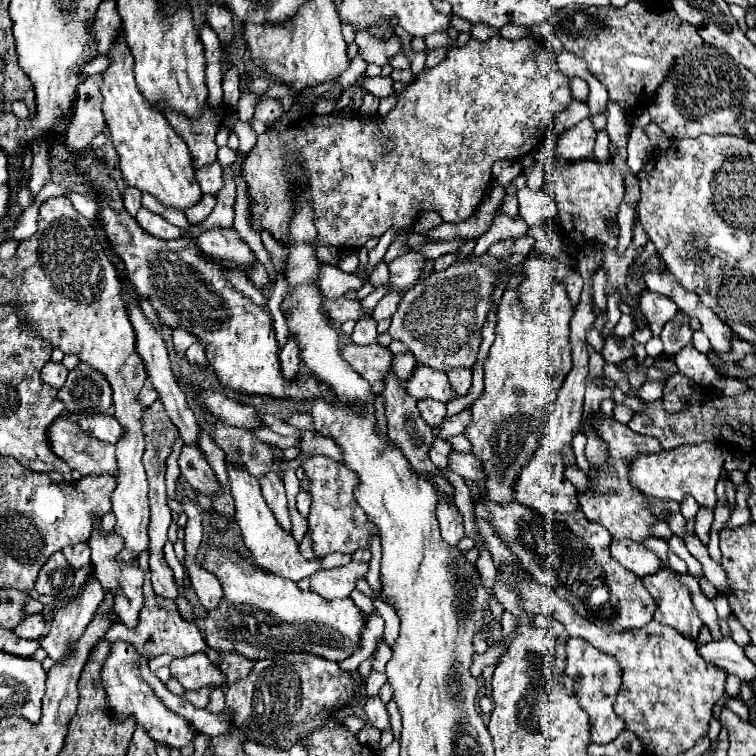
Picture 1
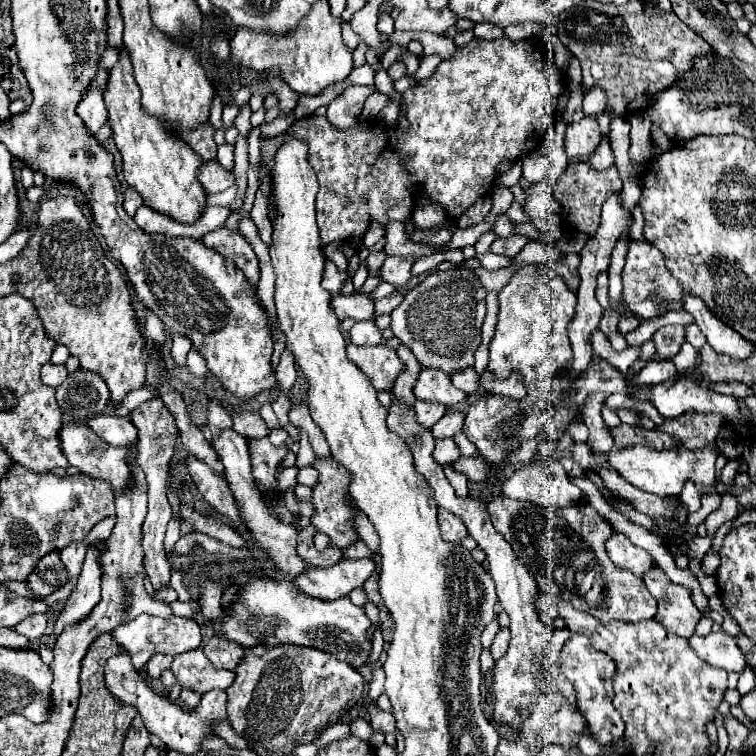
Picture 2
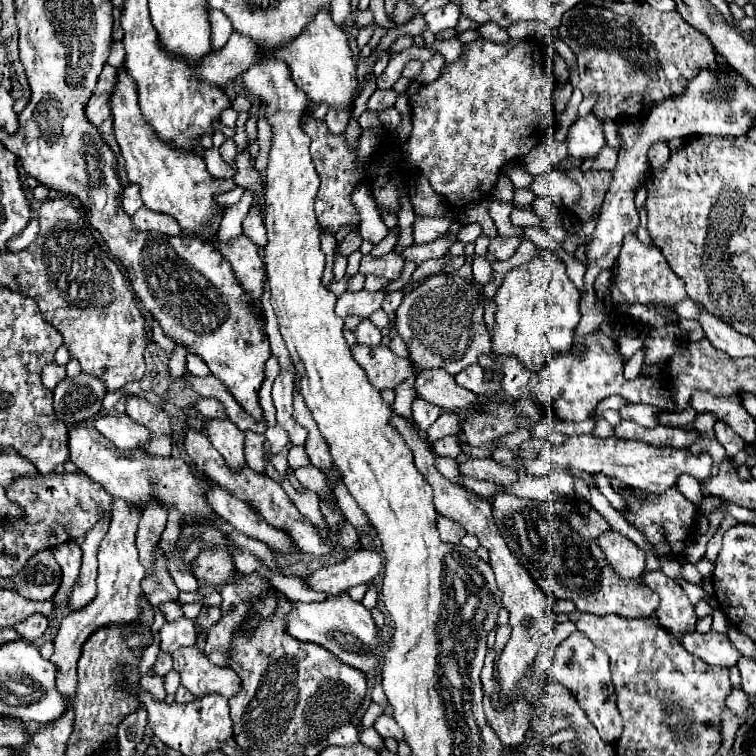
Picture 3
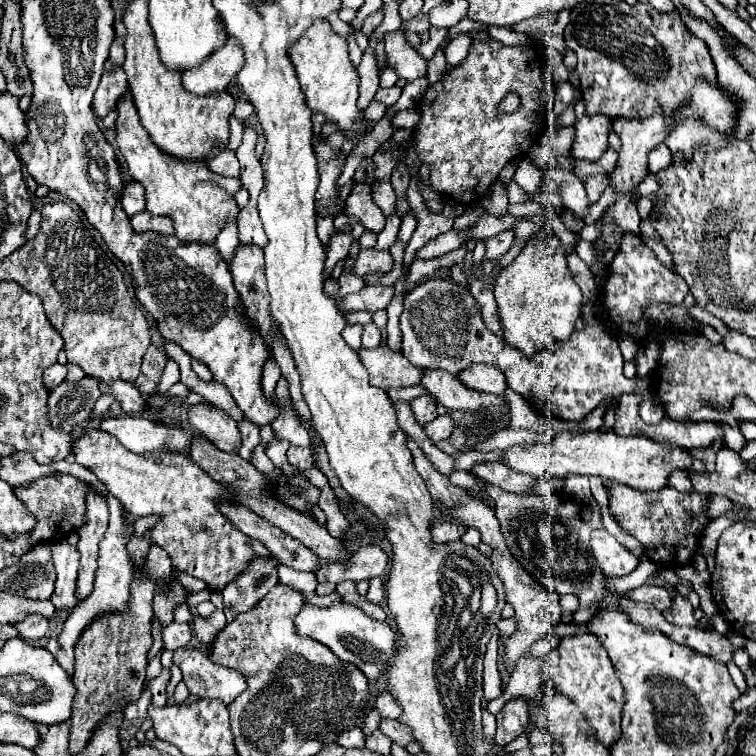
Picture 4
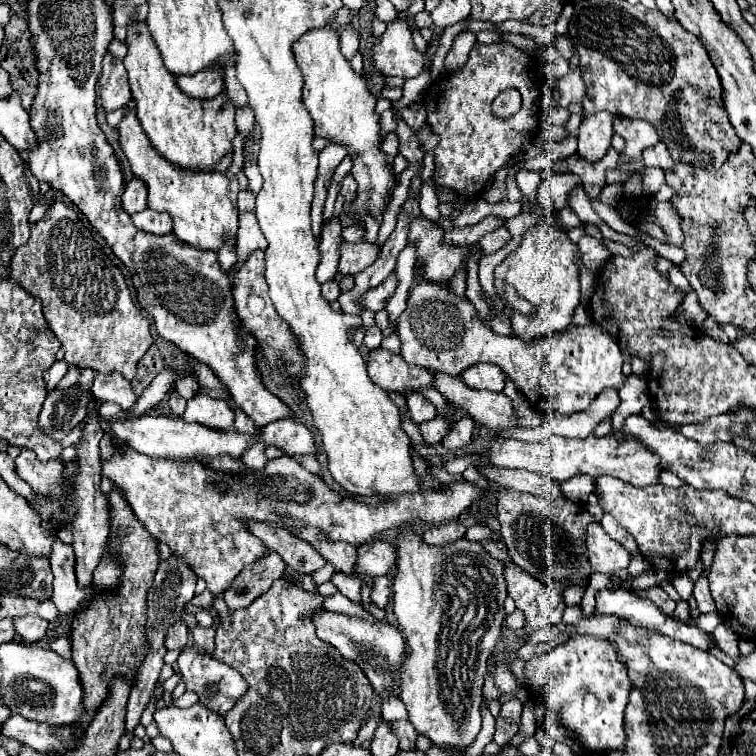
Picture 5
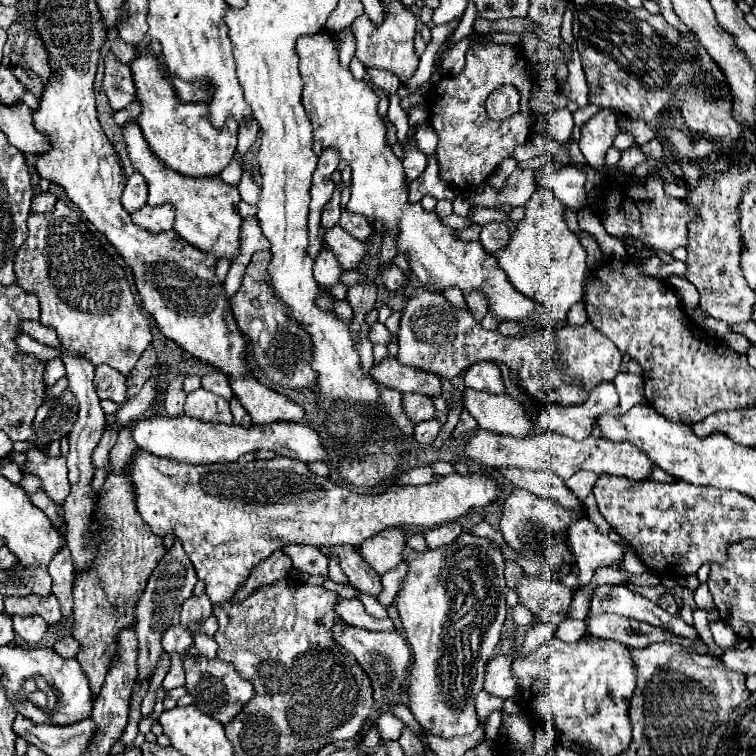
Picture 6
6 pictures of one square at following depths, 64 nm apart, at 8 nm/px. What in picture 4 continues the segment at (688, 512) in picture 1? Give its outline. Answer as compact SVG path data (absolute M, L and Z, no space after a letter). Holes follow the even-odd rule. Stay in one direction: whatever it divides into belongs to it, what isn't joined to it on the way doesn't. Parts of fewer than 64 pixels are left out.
M676 470L668 476L668 486L676 488L676 490L692 490L692 484L690 484L690 478L682 472L682 470Z

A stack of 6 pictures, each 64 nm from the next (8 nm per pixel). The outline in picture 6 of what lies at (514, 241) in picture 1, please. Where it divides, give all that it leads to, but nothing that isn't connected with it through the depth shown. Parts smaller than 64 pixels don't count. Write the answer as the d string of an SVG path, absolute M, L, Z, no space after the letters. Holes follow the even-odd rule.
M488 222L482 224L480 230L480 242L484 246L486 252L494 254L498 250L502 250L510 240L510 228L504 222Z

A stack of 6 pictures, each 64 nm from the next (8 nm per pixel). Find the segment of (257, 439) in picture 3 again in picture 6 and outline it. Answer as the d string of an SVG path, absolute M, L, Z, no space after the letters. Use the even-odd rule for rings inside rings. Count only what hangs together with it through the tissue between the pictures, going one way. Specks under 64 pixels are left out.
M236 396L230 400L230 410L232 410L232 414L234 414L234 424L238 424L238 426L250 426L250 424L252 424L246 408L238 402Z

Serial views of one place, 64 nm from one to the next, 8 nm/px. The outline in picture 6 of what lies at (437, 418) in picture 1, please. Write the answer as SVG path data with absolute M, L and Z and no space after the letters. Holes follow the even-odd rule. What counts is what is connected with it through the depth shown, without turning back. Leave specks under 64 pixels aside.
M402 394L402 408L414 424L434 418L434 402L424 394Z

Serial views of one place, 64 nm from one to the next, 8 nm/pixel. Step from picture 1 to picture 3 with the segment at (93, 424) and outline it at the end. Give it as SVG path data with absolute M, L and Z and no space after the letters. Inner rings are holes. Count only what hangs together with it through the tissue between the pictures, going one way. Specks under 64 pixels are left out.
M108 414L108 416L100 416L96 420L96 430L102 432L114 446L122 448L122 450L136 450L142 448L144 444L148 444L150 440L150 432L144 424L134 422L130 416L126 414Z

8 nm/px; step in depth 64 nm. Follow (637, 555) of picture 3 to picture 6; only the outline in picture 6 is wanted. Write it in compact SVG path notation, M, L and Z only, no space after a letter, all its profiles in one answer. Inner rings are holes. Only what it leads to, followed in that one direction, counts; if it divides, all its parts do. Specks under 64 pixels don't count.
M580 518L570 524L566 532L566 544L574 552L576 570L582 584L590 582L596 568L622 562L624 554L624 550L616 542L608 540L608 536L600 534L588 518Z

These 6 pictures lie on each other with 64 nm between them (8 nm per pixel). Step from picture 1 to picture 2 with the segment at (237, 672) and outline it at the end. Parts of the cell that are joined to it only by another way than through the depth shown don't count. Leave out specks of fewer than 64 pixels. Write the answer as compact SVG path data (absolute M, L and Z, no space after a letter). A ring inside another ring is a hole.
M214 636L210 638L210 642L202 648L204 654L212 660L212 664L216 668L226 668L226 670L234 670L238 660L242 658L242 648L238 644L234 644L232 640Z

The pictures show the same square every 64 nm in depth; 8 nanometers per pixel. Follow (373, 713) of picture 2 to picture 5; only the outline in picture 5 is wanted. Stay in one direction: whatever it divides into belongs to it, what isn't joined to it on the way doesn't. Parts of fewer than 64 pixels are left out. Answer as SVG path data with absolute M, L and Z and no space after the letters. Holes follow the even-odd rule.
M400 720L400 722L394 722L392 728L394 728L394 732L400 738L400 750L414 752L416 750L416 738L418 738L414 726L408 720Z

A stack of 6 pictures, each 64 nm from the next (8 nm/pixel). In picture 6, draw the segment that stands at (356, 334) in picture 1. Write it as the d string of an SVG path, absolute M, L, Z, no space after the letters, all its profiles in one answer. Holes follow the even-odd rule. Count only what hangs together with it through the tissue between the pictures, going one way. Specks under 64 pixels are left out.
M374 322L372 326L370 326L370 332L368 332L368 338L370 338L370 342L372 344L390 344L392 342L392 338L394 338L394 334L382 324L382 322Z

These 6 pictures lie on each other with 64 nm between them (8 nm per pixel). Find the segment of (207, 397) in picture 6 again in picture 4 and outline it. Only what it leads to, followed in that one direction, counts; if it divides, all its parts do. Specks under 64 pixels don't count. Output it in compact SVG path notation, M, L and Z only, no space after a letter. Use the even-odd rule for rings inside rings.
M204 402L192 404L188 408L188 422L194 428L198 428L202 434L210 436L216 448L226 452L238 452L240 448L238 424L222 408L214 404L204 404Z

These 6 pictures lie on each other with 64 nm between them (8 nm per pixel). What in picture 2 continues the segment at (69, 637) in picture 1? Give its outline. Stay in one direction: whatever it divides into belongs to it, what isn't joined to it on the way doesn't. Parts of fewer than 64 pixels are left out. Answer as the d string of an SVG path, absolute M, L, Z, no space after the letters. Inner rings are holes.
M88 546L86 560L84 560L82 572L78 576L78 584L74 586L72 594L68 596L66 606L56 620L52 636L46 638L46 644L50 648L54 648L54 640L58 638L58 634L62 632L64 626L76 624L98 604L98 600L100 600L100 574L102 572L100 572L100 564L98 564L98 548Z

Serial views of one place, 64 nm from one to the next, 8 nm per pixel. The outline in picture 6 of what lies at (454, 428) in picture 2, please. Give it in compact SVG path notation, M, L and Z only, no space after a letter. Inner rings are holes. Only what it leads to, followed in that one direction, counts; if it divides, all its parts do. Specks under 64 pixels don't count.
M432 418L428 422L420 422L420 424L414 426L414 440L418 444L426 446L426 444L434 442L434 438L438 436L438 432L440 432L440 422L436 418Z

